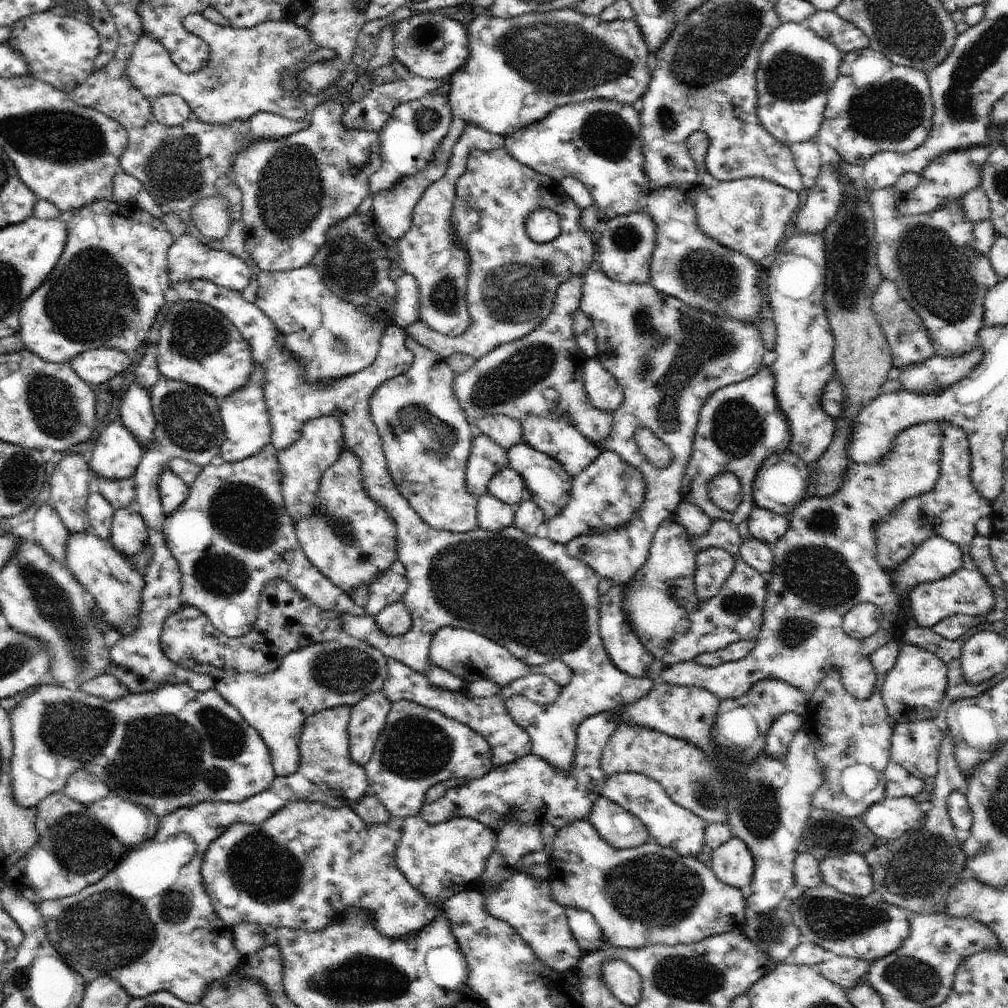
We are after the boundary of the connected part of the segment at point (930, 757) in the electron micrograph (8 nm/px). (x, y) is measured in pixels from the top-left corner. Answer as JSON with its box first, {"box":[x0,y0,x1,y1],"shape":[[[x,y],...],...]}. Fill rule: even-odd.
{"box":[890,720,943,780],"shape":[[[932,720],[897,724],[891,738],[890,761],[926,780],[939,770],[943,726]]]}

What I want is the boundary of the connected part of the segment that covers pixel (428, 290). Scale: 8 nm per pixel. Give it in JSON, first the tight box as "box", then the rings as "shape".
{"box":[395,124,505,338],"shape":[[[468,124],[461,131],[458,142],[453,146],[450,160],[448,161],[448,170],[446,174],[433,182],[423,193],[415,206],[412,217],[412,228],[400,239],[395,241],[398,246],[400,266],[405,273],[411,274],[416,278],[418,288],[420,288],[420,318],[418,321],[424,322],[426,326],[430,326],[432,330],[456,338],[466,332],[470,322],[470,314],[466,308],[466,280],[468,280],[468,254],[464,248],[460,248],[458,244],[454,244],[454,228],[452,228],[452,208],[456,198],[456,184],[458,179],[466,172],[467,160],[472,150],[480,150],[480,152],[492,152],[505,146],[505,138],[495,135],[494,133],[482,130],[476,124]]]}

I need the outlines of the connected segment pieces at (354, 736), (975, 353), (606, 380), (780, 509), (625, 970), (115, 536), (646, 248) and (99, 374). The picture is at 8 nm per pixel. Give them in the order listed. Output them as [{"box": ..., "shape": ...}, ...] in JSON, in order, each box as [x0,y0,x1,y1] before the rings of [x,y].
[{"box":[348,691,392,766],"shape":[[[381,691],[368,694],[351,706],[348,723],[350,756],[360,766],[370,762],[391,706],[392,702]]]},{"box":[893,346,986,396],"shape":[[[977,346],[972,352],[961,357],[942,358],[934,355],[922,364],[910,364],[893,377],[901,381],[908,392],[916,392],[918,396],[930,396],[958,384],[984,360],[986,350]]]},{"box":[582,357,623,414],"shape":[[[592,357],[587,360],[582,382],[584,382],[584,392],[588,396],[588,402],[594,408],[612,414],[622,406],[623,388],[614,375],[598,362],[597,358]]]},{"box":[752,446,809,515],"shape":[[[782,446],[776,454],[766,458],[766,462],[760,466],[760,470],[756,474],[752,487],[755,506],[781,515],[792,514],[796,506],[804,500],[809,485],[809,476],[809,466],[806,462]]]},{"box":[595,960,643,1007],"shape":[[[609,960],[604,964],[603,969],[595,972],[601,973],[602,982],[622,1004],[634,1007],[640,1002],[643,988],[642,977],[630,964],[622,960]]]},{"box":[111,501,149,560],"shape":[[[136,501],[128,508],[118,508],[113,514],[113,525],[111,528],[111,545],[130,560],[136,554],[142,552],[145,544],[149,543],[149,534]]]},{"box":[595,212,656,284],"shape":[[[631,212],[622,214],[616,218],[609,219],[606,223],[606,229],[597,236],[595,259],[600,265],[602,272],[610,280],[621,282],[622,284],[644,284],[650,278],[650,259],[656,248],[656,225],[654,221],[645,212]]]},{"box":[69,348,132,385],"shape":[[[97,348],[78,354],[69,365],[84,382],[98,385],[124,374],[132,364],[129,354],[115,348]]]}]

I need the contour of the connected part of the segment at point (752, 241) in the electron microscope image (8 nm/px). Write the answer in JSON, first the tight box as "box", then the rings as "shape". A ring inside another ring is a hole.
{"box":[686,131,800,262],"shape":[[[694,131],[686,140],[686,147],[697,168],[694,186],[698,228],[722,246],[760,262],[779,246],[786,225],[794,219],[794,212],[800,206],[800,196],[796,191],[765,178],[746,177],[733,181],[714,178],[705,165],[709,146],[710,139],[702,131]]]}

